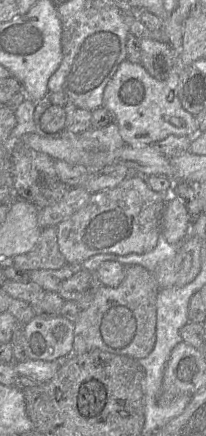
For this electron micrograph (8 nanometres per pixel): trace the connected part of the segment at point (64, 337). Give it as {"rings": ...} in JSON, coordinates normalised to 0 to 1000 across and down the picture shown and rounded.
{"rings":[[[170,725],[117,745],[150,826],[277,828],[354,810],[359,739],[306,725]]]}

